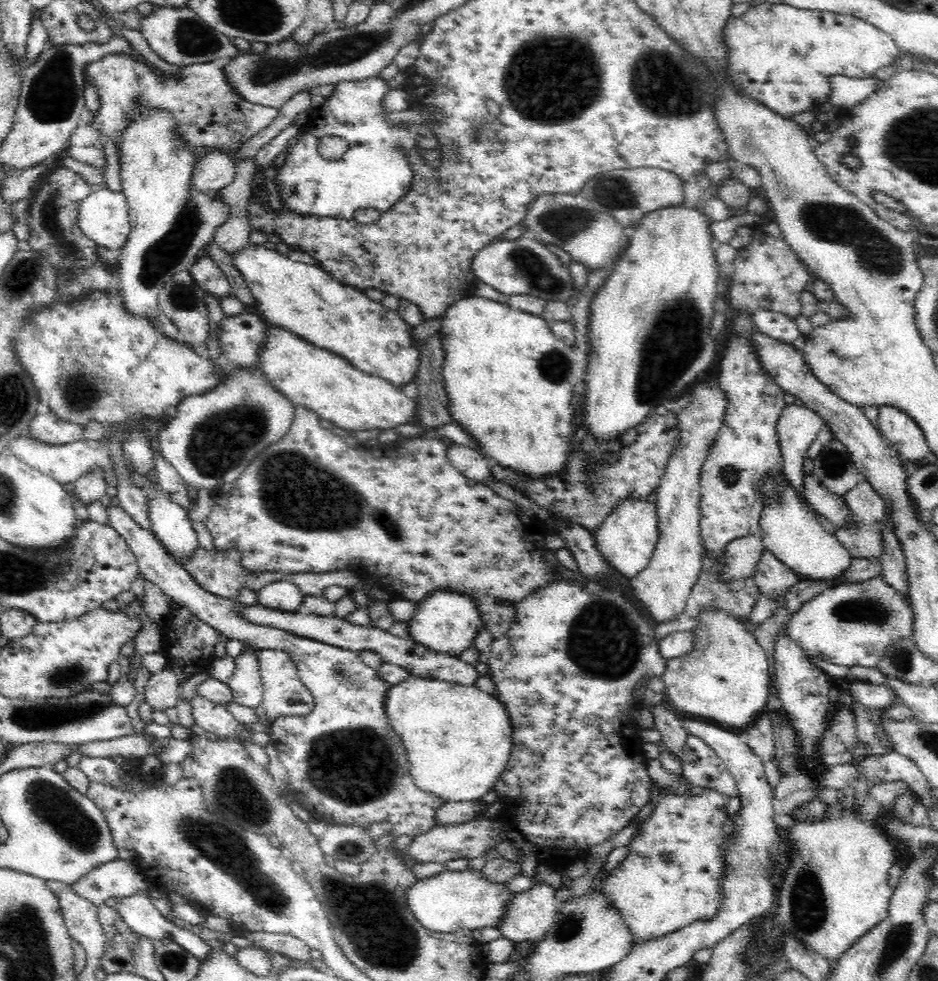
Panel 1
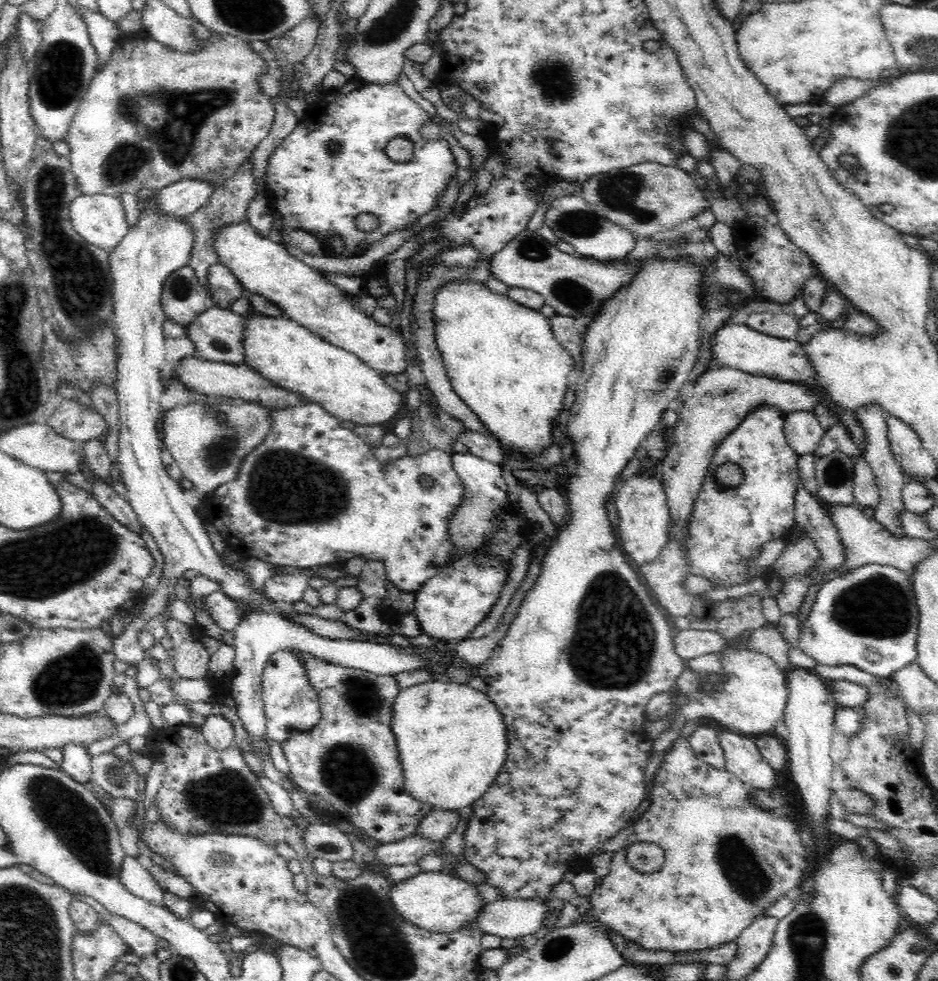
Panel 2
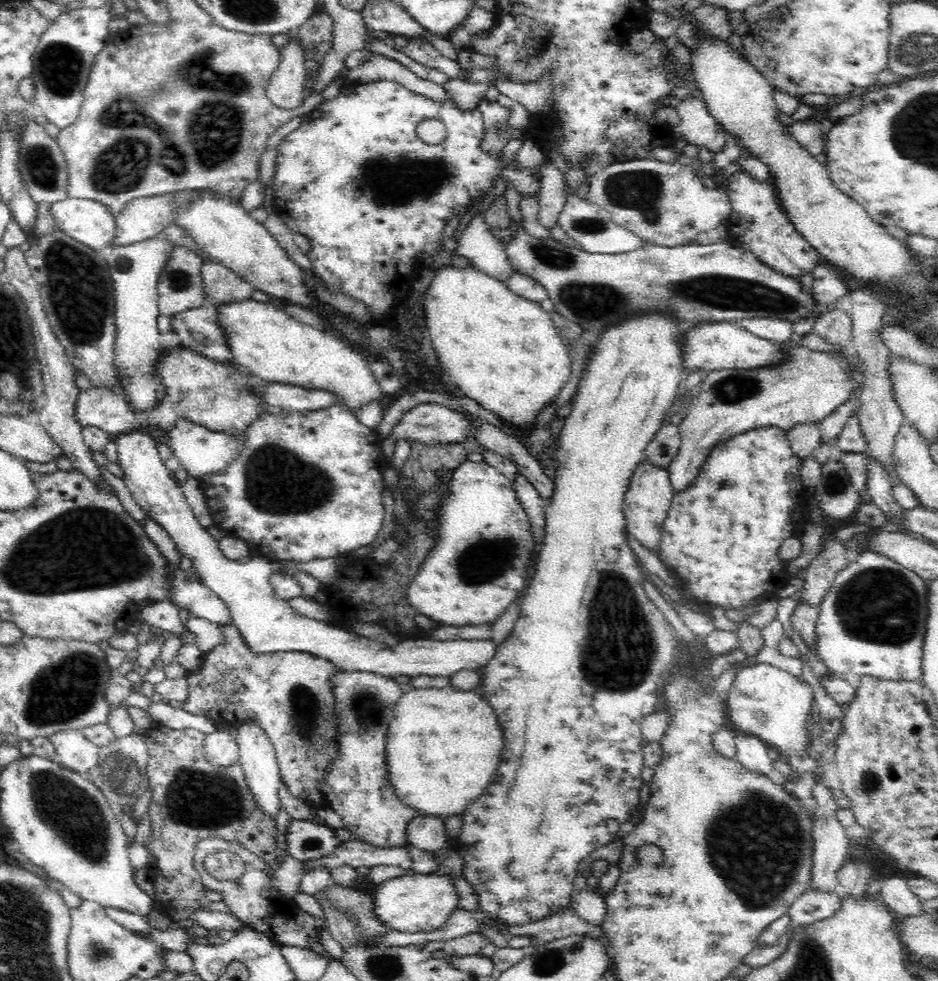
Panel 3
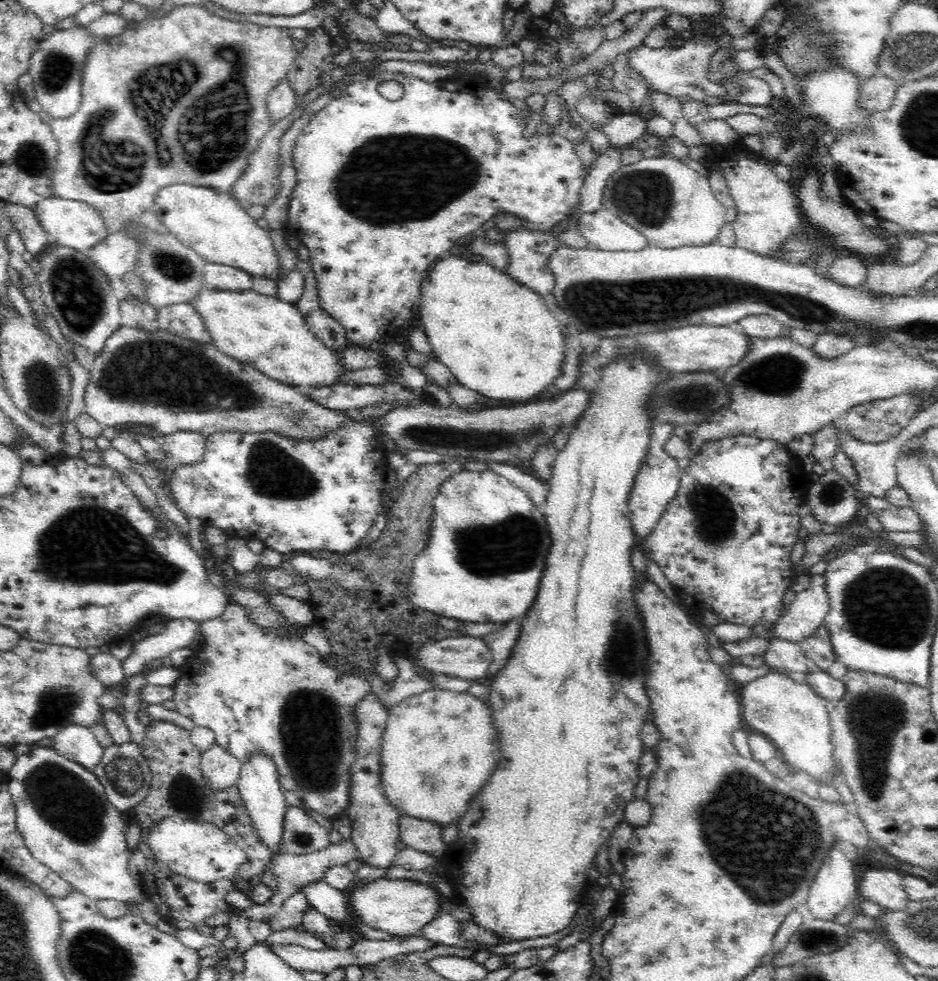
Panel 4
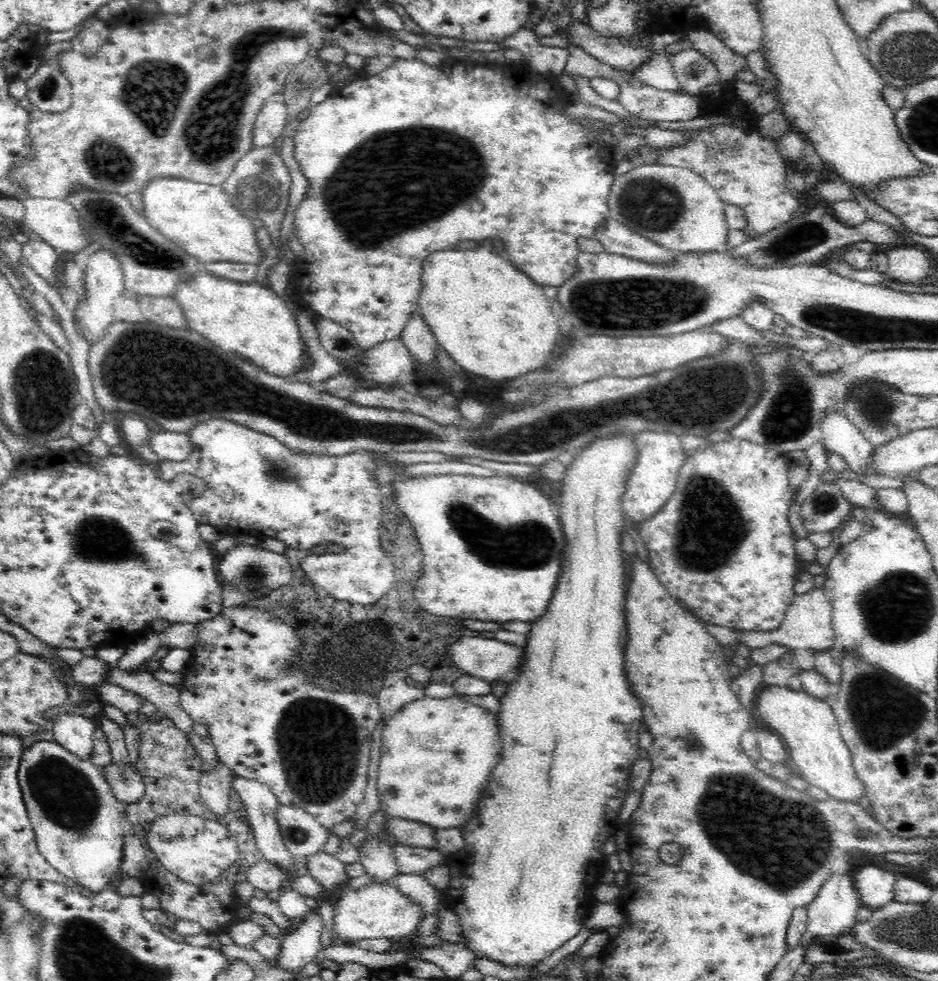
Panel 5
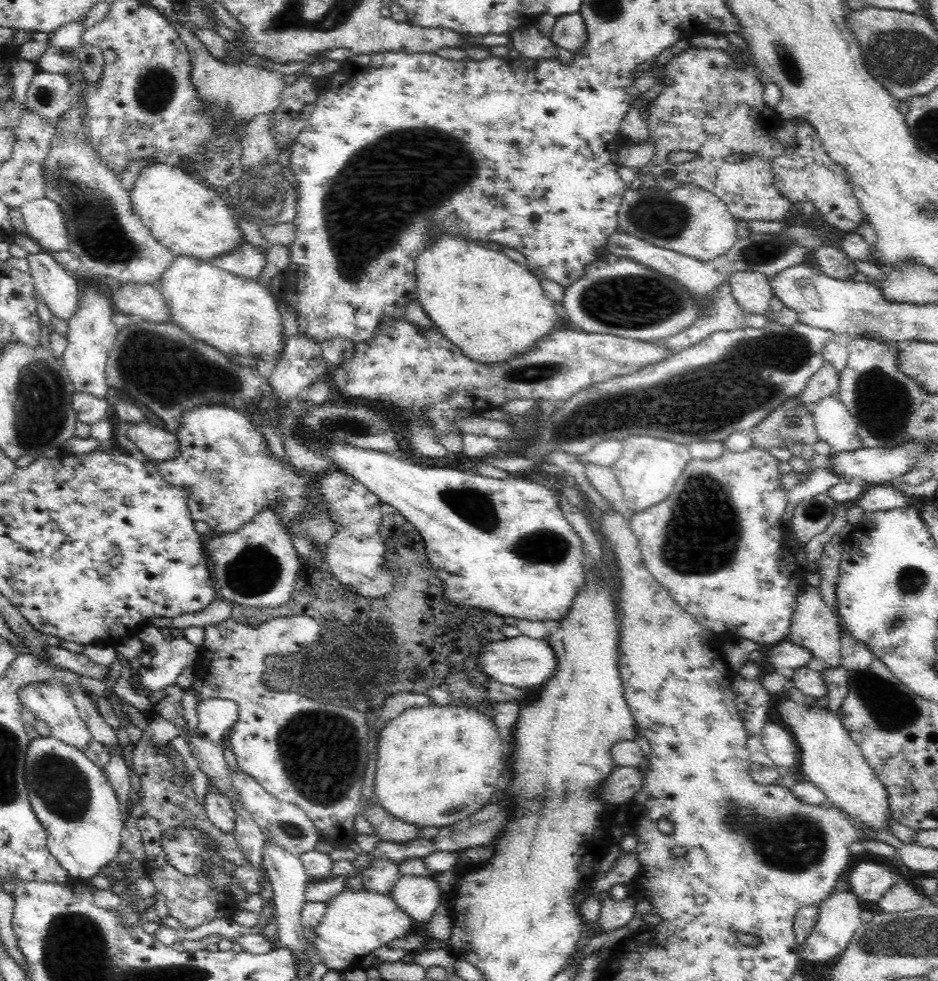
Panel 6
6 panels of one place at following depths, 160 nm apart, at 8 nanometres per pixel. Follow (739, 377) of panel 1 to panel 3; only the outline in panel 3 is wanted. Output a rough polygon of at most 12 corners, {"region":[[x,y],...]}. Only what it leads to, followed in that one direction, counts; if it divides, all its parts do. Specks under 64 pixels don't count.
{"region":[[778,427],[719,442],[659,558],[693,601],[777,590],[810,506]]}

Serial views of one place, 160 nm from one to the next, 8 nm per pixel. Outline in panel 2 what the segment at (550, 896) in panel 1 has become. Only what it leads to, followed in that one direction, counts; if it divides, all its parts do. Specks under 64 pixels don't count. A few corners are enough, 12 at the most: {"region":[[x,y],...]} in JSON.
{"region":[[546,900],[487,904],[471,926],[519,940],[548,923]]}

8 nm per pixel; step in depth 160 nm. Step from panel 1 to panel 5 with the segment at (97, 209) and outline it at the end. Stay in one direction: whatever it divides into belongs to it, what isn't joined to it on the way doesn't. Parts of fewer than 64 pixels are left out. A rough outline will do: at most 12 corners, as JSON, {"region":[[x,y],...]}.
{"region":[[26,197],[24,226],[63,257],[86,250],[68,201]]}

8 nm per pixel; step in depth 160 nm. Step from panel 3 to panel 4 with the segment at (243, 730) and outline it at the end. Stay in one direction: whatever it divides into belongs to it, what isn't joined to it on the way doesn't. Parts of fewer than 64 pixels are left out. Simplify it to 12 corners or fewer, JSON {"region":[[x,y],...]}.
{"region":[[252,754],[236,787],[260,842],[278,853],[289,804],[276,763]]}

